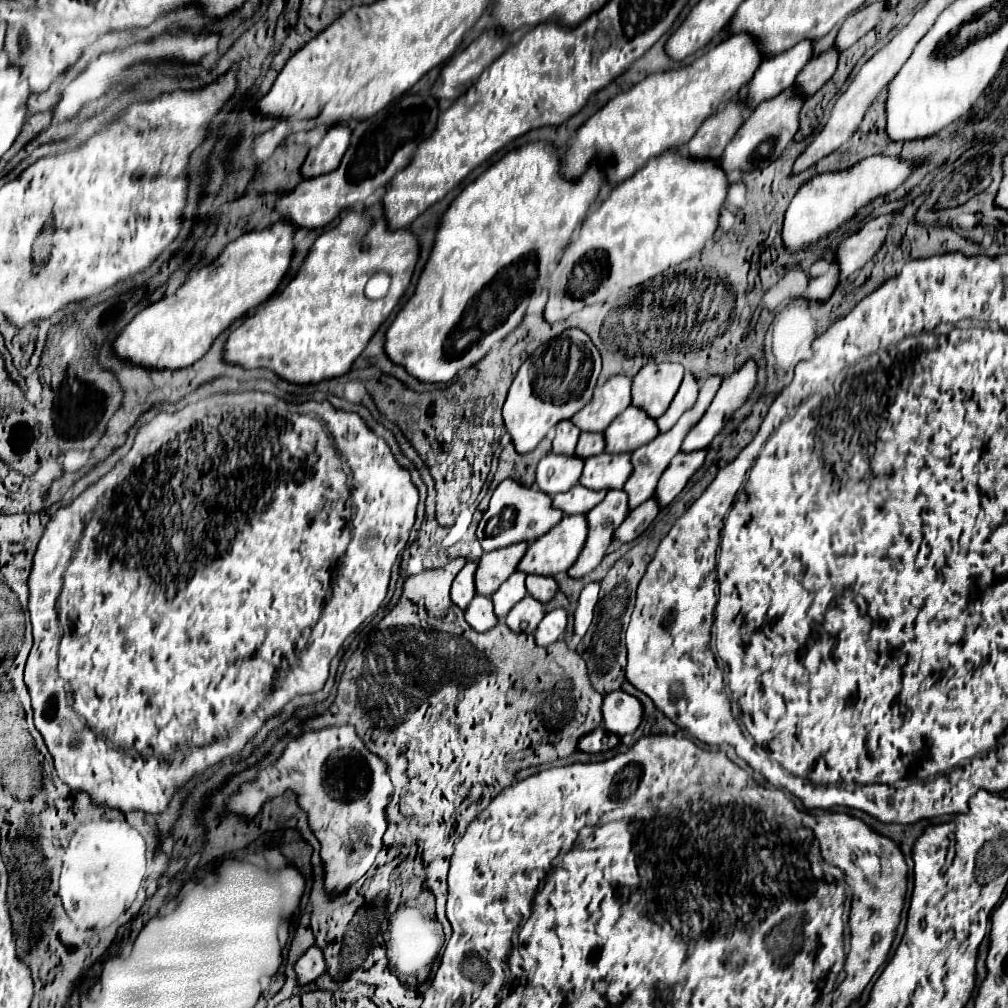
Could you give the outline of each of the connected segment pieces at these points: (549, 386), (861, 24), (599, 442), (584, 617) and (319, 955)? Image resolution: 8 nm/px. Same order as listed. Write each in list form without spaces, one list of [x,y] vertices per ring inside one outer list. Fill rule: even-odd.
[[[563,331],[551,341],[539,345],[535,353],[529,355],[529,359],[519,367],[503,405],[503,421],[511,433],[515,449],[519,453],[533,451],[549,429],[563,419],[571,419],[587,401],[591,401],[599,373],[601,355],[585,333],[569,337],[567,331]]]
[[[877,1],[877,3],[871,3],[867,7],[861,7],[853,15],[849,15],[845,19],[845,23],[841,25],[835,47],[845,51],[851,45],[855,45],[863,35],[867,35],[879,23],[879,19],[885,11],[887,11],[887,1]]]
[[[581,433],[575,455],[583,455],[587,459],[587,457],[601,455],[601,453],[605,453],[605,435],[603,433]]]
[[[589,583],[581,591],[581,597],[579,597],[577,609],[575,609],[575,635],[577,637],[581,637],[593,621],[595,605],[597,605],[597,599],[599,599],[597,595],[599,595],[599,583]]]
[[[313,945],[307,949],[307,953],[297,961],[295,965],[295,971],[299,975],[299,981],[301,985],[309,983],[309,981],[315,981],[323,971],[327,969],[325,965],[325,957],[323,957],[323,949],[319,945]]]

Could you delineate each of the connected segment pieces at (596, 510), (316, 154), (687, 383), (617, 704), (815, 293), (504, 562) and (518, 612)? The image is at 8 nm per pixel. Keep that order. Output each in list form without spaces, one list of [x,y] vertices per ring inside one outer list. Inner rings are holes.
[[[611,489],[603,503],[599,503],[599,507],[593,507],[587,513],[589,535],[583,547],[583,555],[579,555],[579,559],[567,571],[571,577],[585,577],[603,561],[613,541],[615,529],[623,523],[627,515],[629,505],[627,493],[623,489]]]
[[[339,123],[339,125],[329,127],[323,141],[309,151],[301,167],[303,177],[323,175],[323,173],[333,171],[339,165],[339,159],[343,157],[347,147],[351,145],[351,135],[353,135],[353,129],[349,123]]]
[[[687,371],[685,377],[683,377],[683,383],[681,383],[677,395],[675,395],[675,399],[673,399],[671,405],[669,405],[669,409],[657,419],[657,423],[659,423],[659,433],[669,431],[669,429],[673,427],[673,423],[677,423],[677,419],[679,419],[687,409],[691,409],[691,407],[695,405],[697,395],[699,395],[699,381],[697,381],[697,377],[695,377],[691,371]]]
[[[611,691],[603,701],[605,729],[615,735],[635,733],[643,719],[643,705],[637,697],[625,691]]]
[[[833,261],[825,273],[811,277],[809,287],[807,287],[807,291],[803,293],[803,297],[813,299],[813,301],[825,301],[825,299],[831,297],[831,293],[833,293],[835,287],[839,285],[839,279],[841,279],[839,263]]]
[[[515,543],[511,547],[483,553],[479,559],[479,571],[475,573],[475,587],[479,595],[491,597],[511,573],[515,573],[519,561],[527,551],[527,543]]]
[[[527,595],[523,601],[519,601],[507,615],[505,623],[509,625],[509,629],[513,629],[515,633],[525,631],[525,633],[535,633],[539,621],[545,617],[545,609],[543,605],[533,599],[531,595]]]

